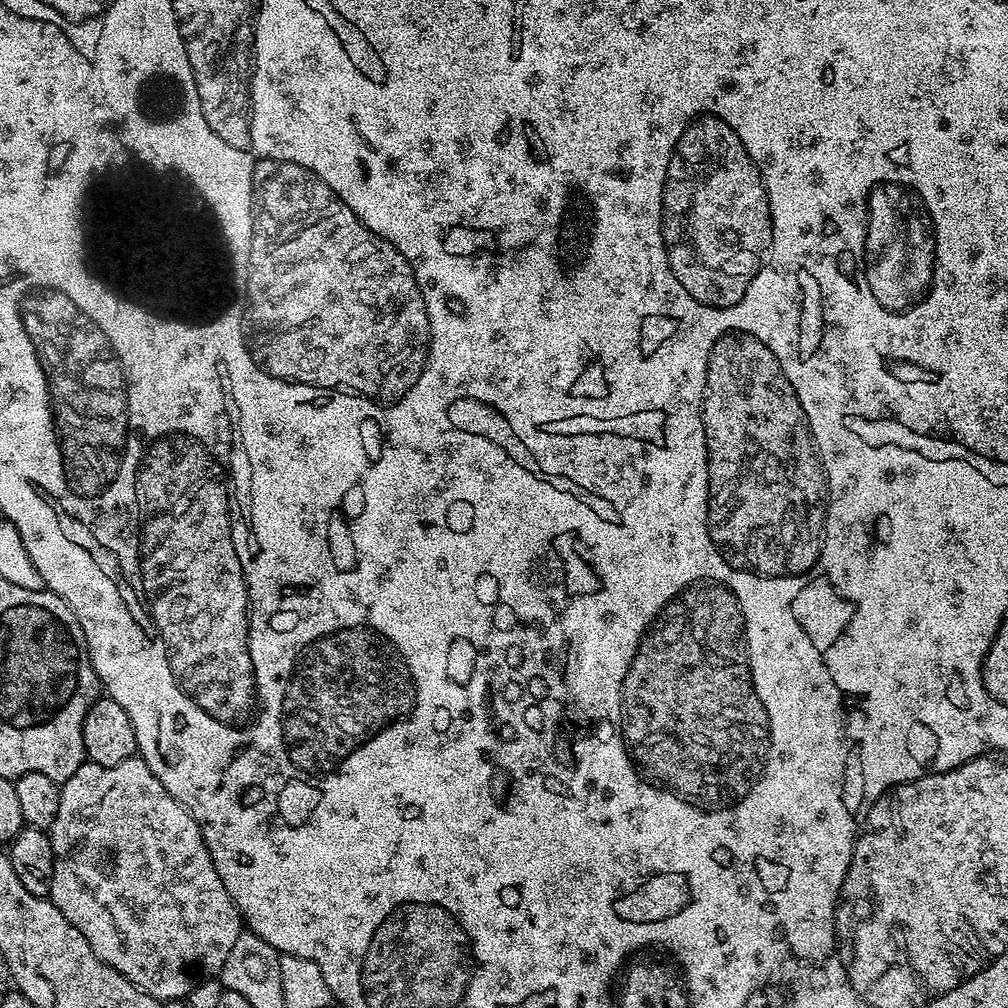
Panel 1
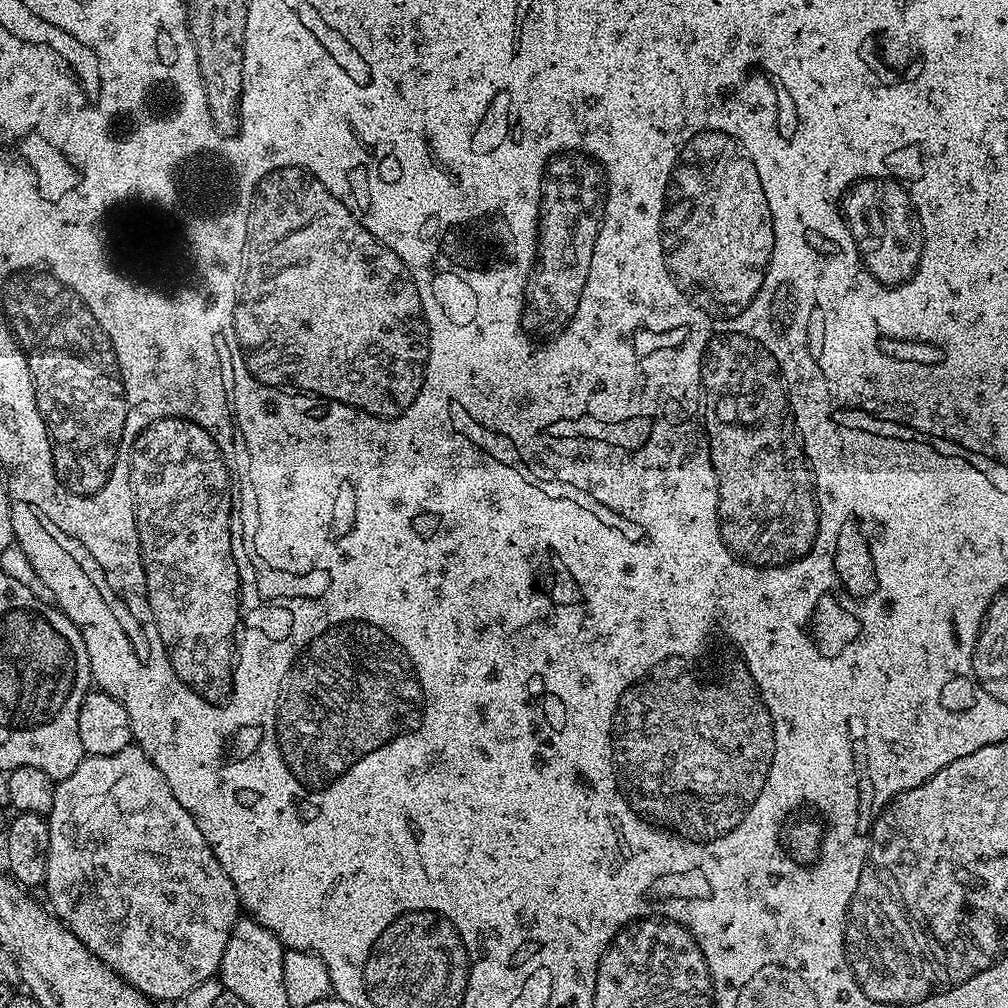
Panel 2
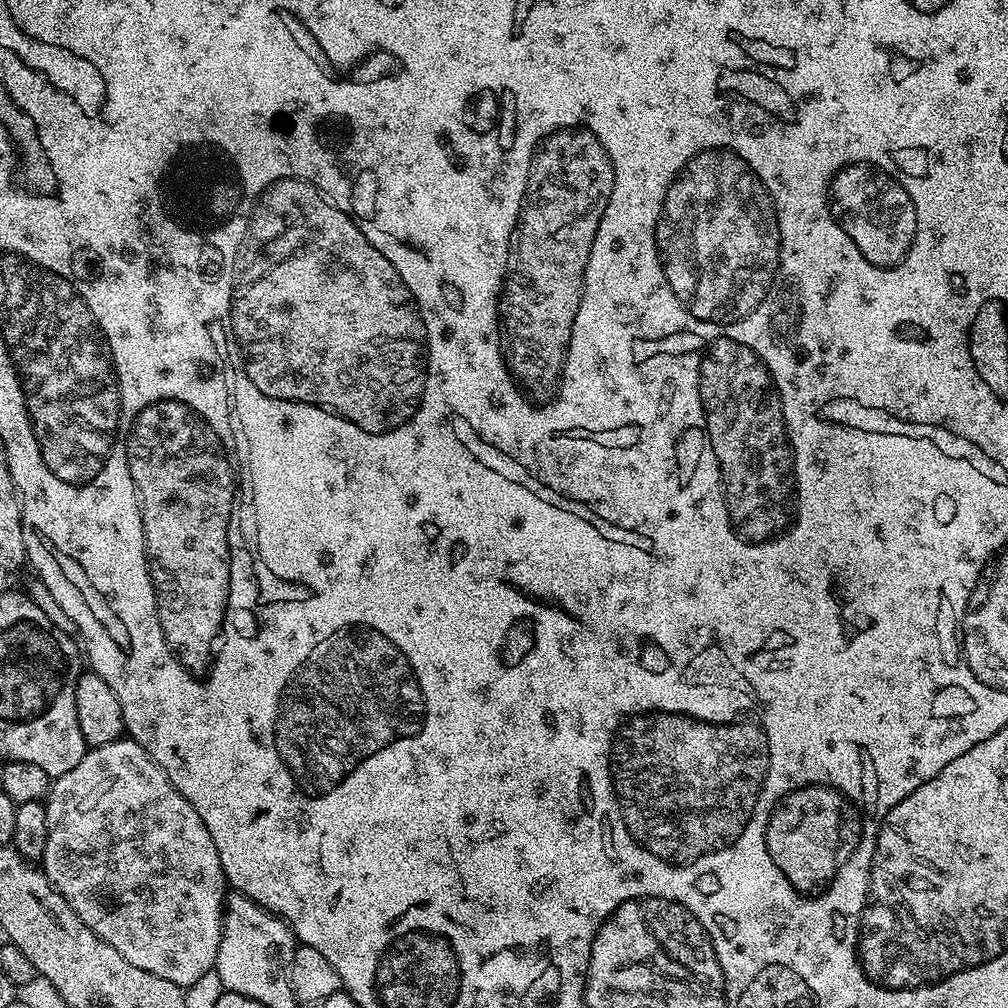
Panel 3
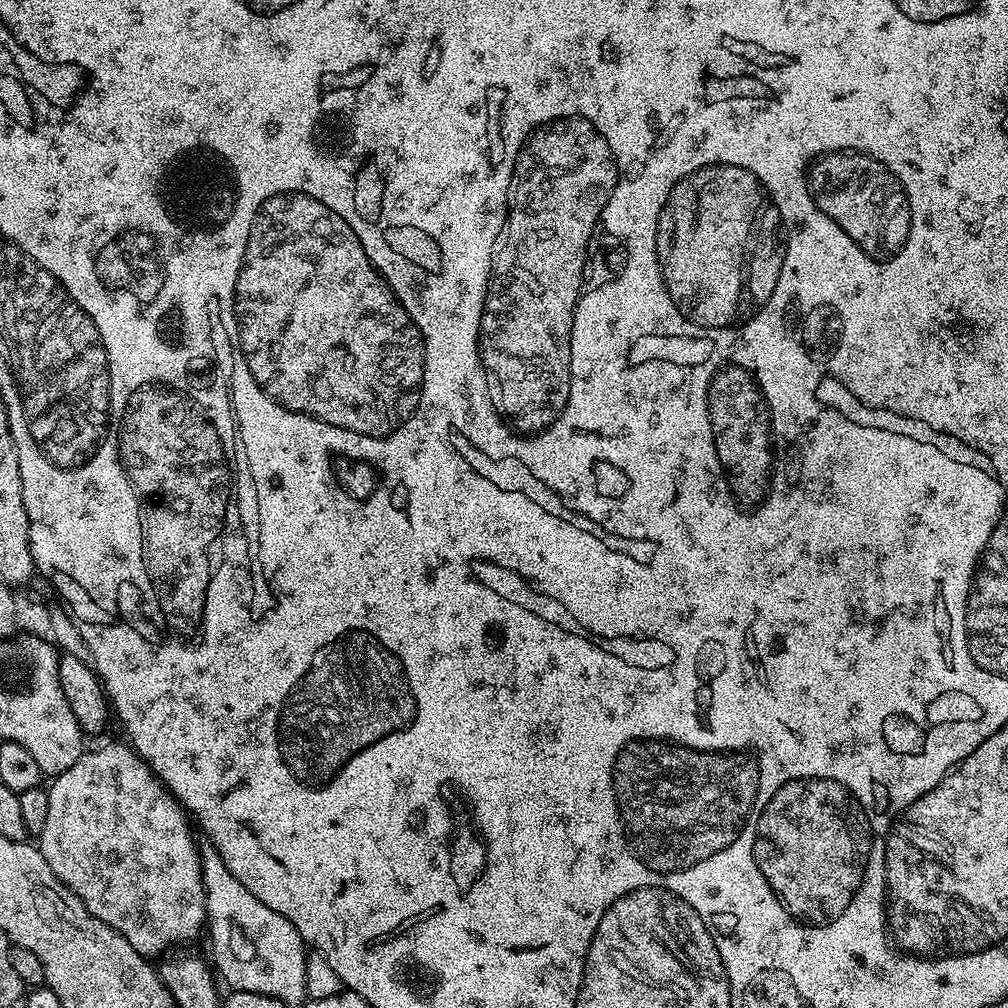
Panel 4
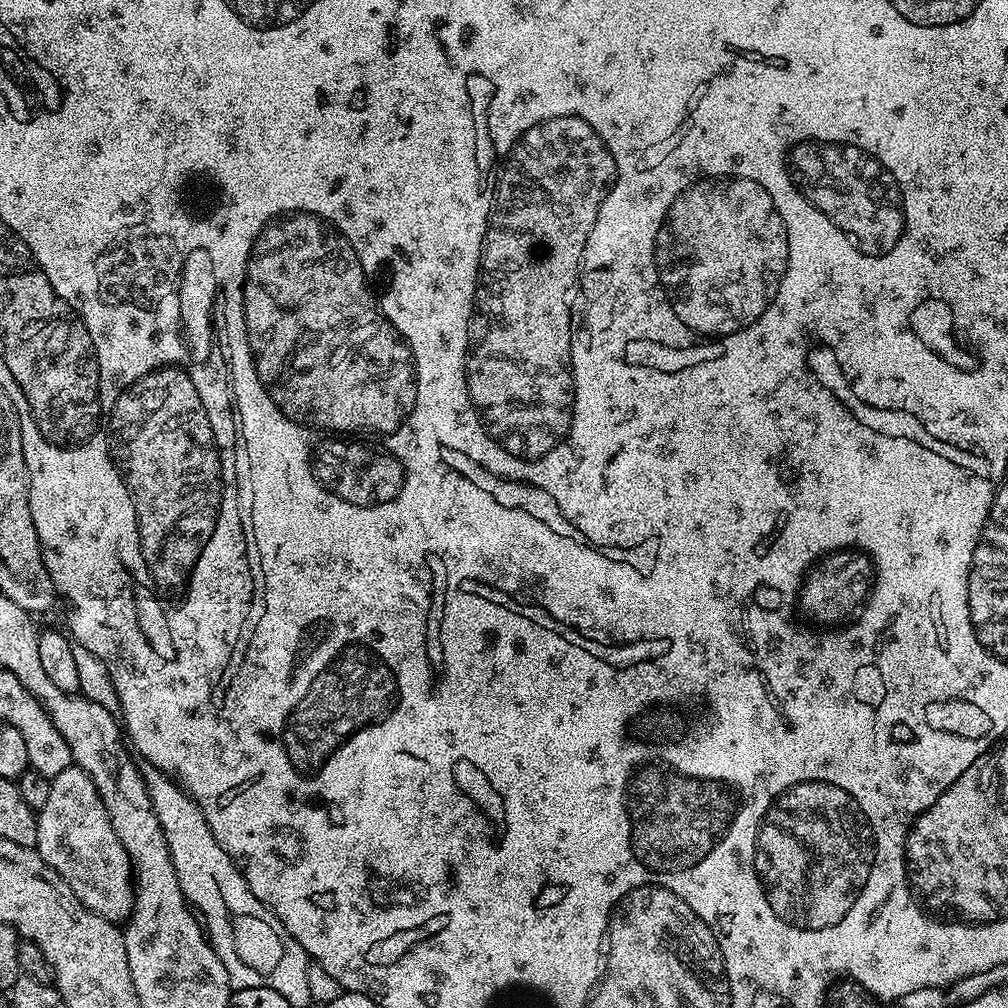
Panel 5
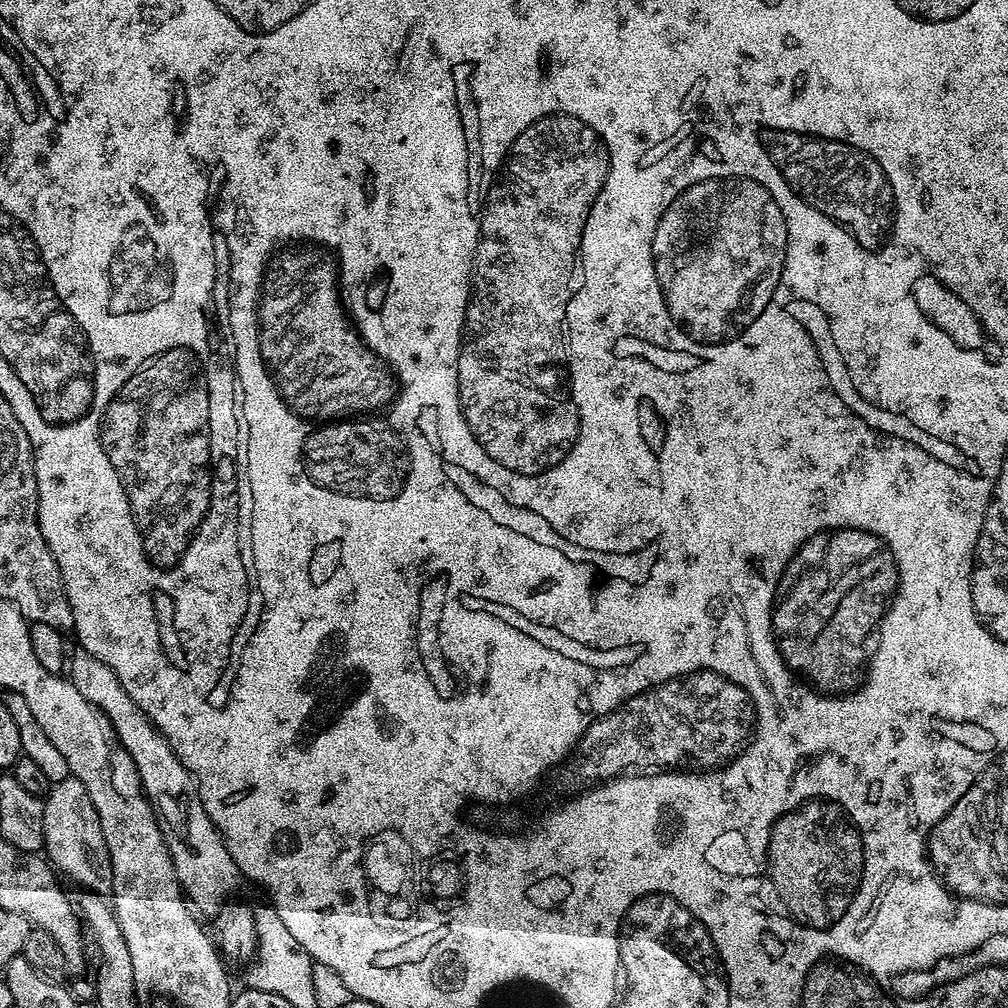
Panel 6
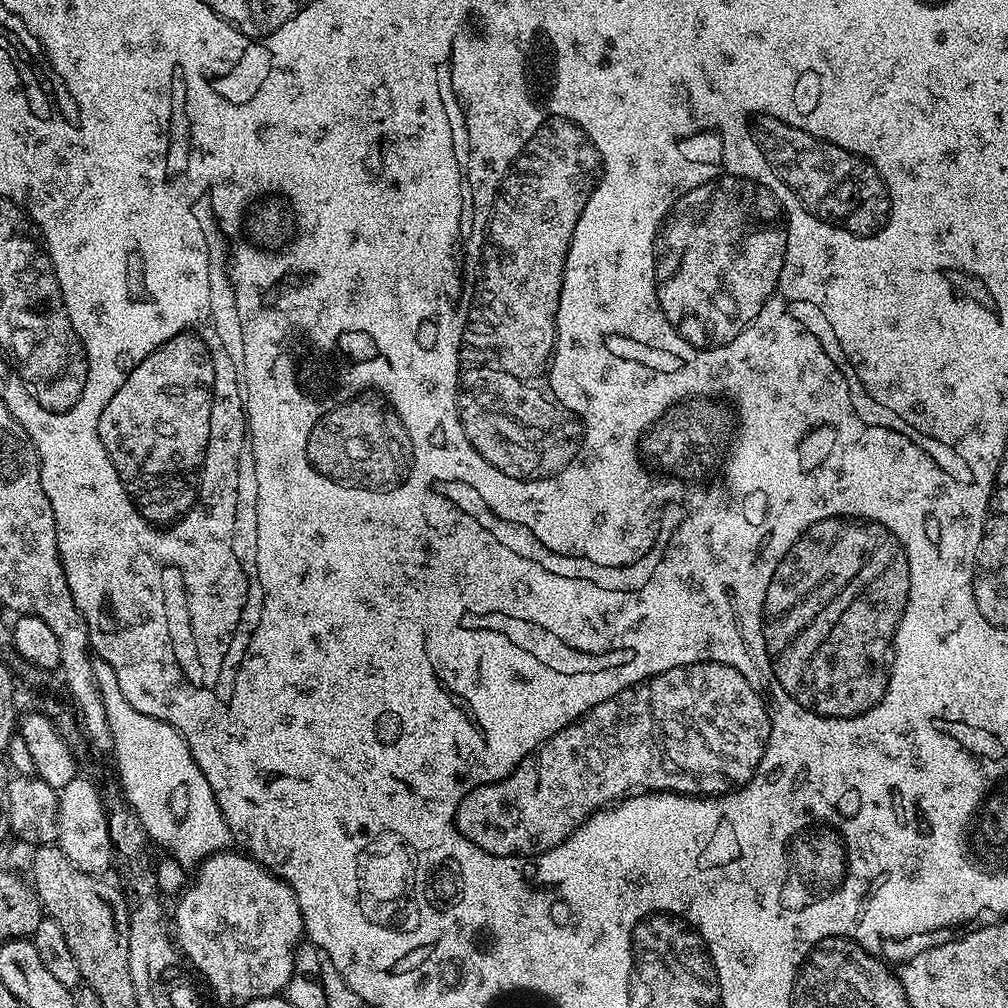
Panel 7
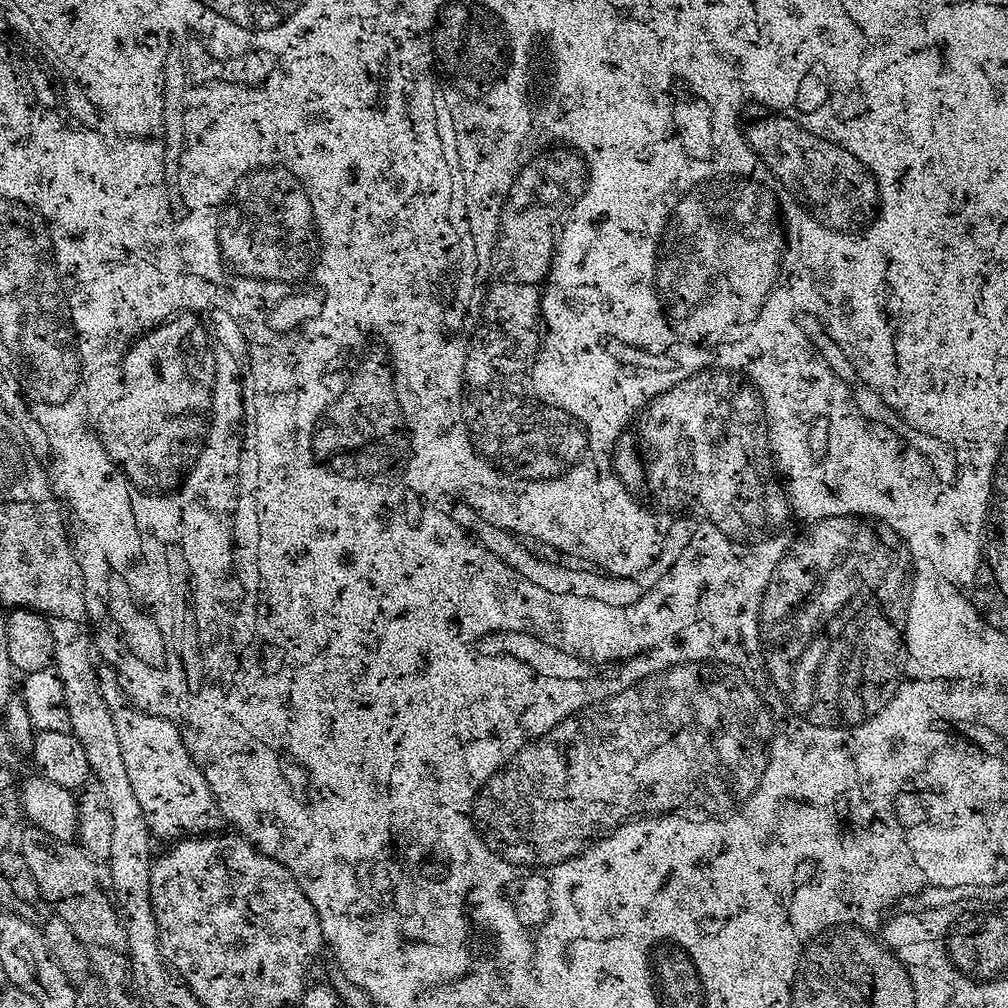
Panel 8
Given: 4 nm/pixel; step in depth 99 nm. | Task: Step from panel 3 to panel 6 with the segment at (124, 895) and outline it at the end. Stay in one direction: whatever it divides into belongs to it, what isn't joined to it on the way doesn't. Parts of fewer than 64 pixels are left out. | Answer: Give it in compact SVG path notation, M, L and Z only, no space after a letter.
M71 778L58 782L48 791L44 800L44 846L43 851L57 873L69 876L85 892L108 894L112 891L112 863L106 838L102 838L102 822L98 822L98 810L86 794L86 786Z

